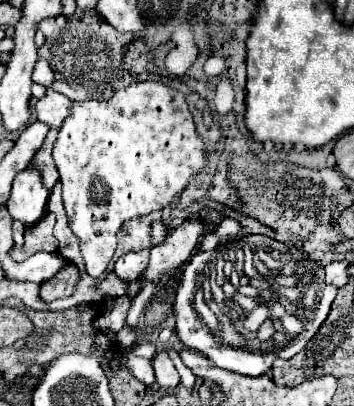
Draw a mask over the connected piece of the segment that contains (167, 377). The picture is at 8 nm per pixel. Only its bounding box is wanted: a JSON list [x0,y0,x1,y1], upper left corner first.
[152,355,180,388]

